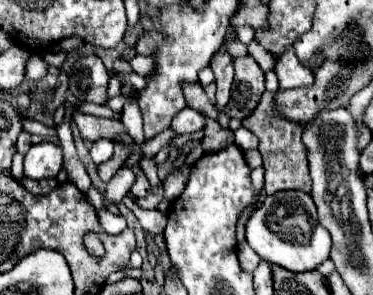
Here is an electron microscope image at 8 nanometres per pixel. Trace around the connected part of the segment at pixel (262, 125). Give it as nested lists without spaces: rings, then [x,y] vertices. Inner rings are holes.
[[[264,92],[260,98],[260,104],[254,108],[250,116],[242,120],[244,128],[254,132],[260,140],[258,150],[264,160],[266,170],[266,194],[274,194],[278,190],[302,190],[310,192],[310,174],[308,174],[308,160],[306,160],[306,148],[302,144],[302,124],[294,124],[288,120],[280,120],[272,114],[272,92]]]

